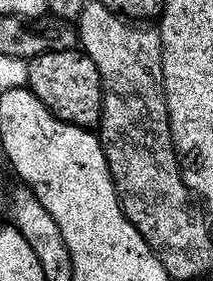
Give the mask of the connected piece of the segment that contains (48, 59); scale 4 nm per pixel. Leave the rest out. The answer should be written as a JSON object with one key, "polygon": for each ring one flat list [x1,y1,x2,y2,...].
{"polygon":[[81,49,61,50,60,52,44,52,40,56,29,59,28,76,26,86,48,108,48,112,55,114,61,122,70,122,74,126,85,126,87,128,97,127,102,118,102,81,100,72,96,72,96,64]]}

